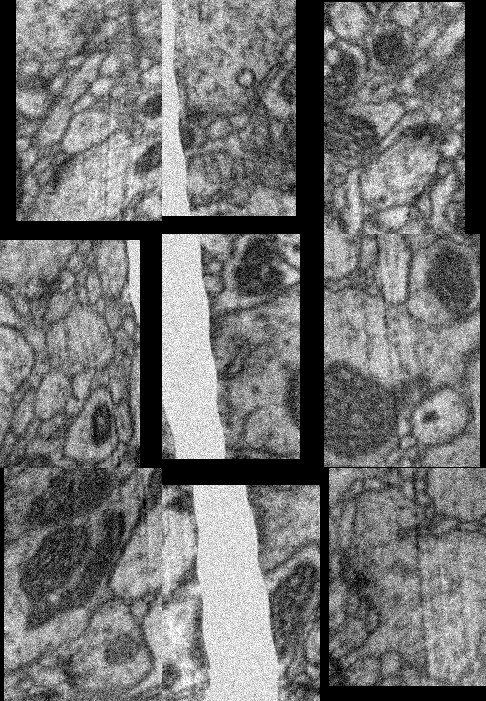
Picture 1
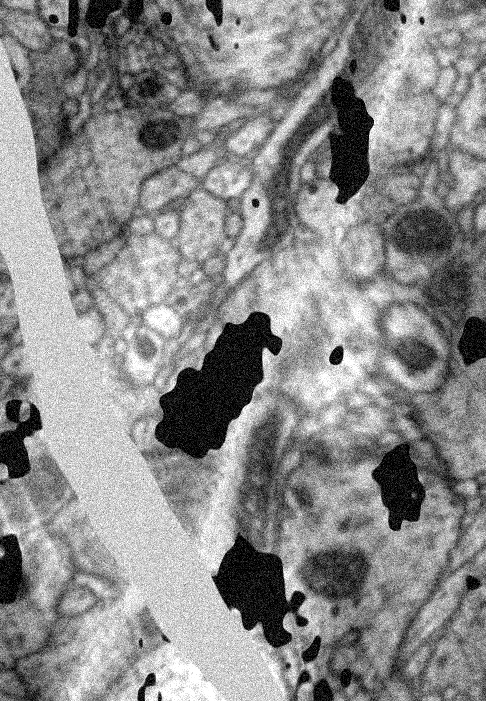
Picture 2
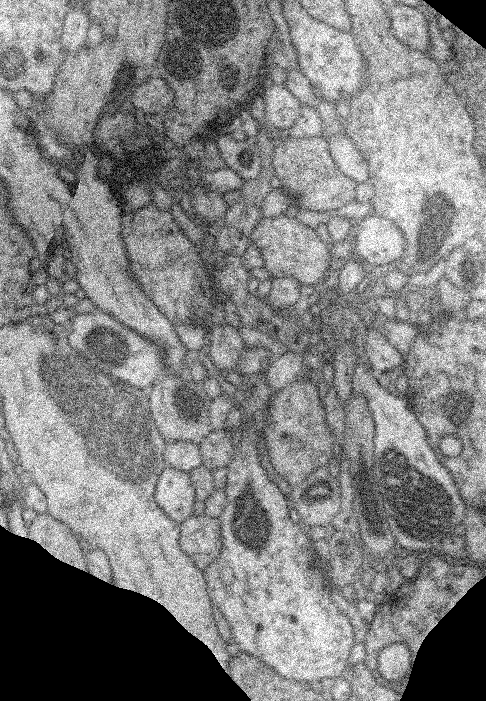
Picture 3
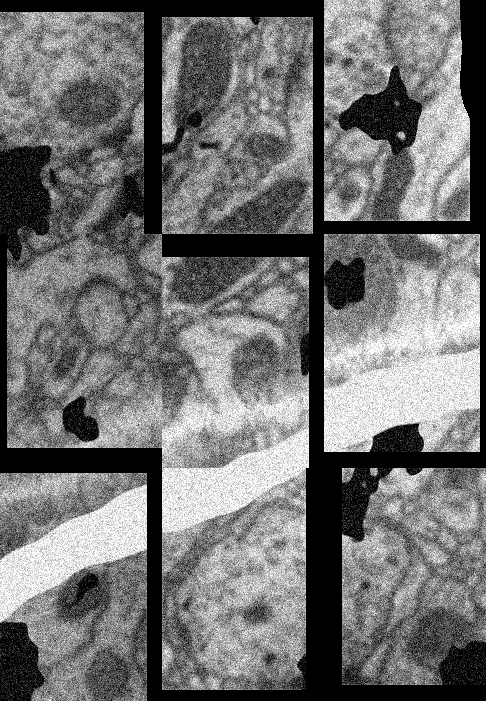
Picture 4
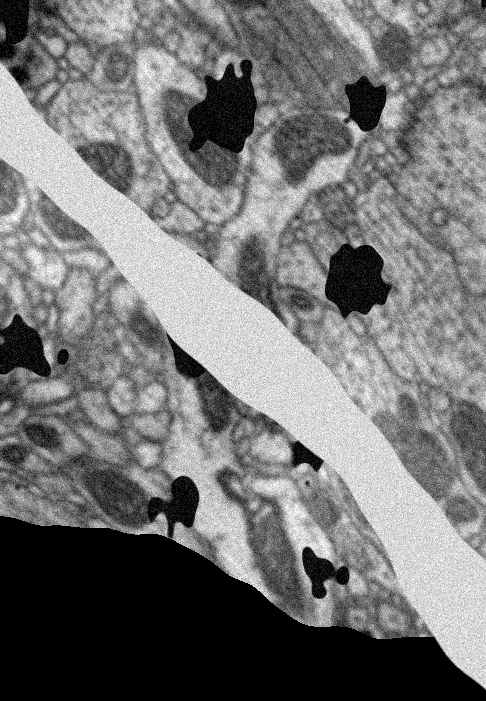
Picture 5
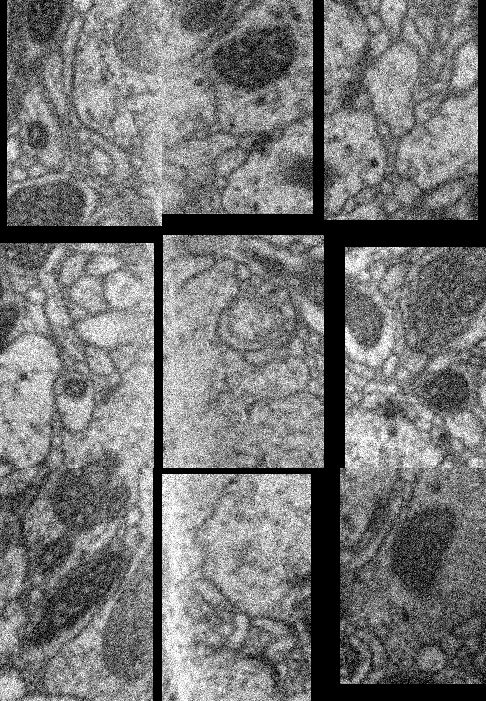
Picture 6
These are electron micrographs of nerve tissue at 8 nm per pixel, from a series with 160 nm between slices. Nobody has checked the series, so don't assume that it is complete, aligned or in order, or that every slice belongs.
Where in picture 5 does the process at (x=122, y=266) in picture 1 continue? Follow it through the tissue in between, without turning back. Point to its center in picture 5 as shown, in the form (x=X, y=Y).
(x=408, y=299)

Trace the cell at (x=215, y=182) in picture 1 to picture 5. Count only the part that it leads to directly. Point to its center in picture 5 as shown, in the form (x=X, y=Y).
(x=47, y=267)

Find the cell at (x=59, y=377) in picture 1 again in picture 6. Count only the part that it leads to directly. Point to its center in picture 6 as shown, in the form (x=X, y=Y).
(x=75, y=396)

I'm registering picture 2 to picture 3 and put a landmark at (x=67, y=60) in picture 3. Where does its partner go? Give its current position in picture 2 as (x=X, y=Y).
(x=67, y=601)

